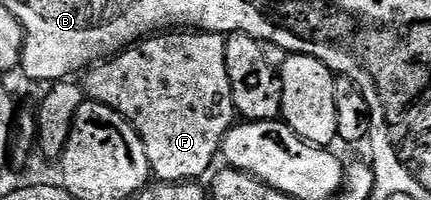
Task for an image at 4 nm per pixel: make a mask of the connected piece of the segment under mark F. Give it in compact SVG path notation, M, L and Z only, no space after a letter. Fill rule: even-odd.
M163 31L110 59L87 66L82 74L84 98L113 107L137 131L141 143L145 143L145 155L149 155L155 181L199 181L212 172L211 164L220 156L225 135L237 123L225 63L226 46L227 37L222 33Z

